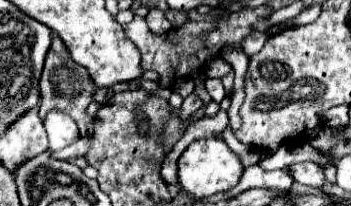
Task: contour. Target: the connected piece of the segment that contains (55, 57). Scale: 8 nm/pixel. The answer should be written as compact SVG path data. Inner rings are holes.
M53 36L53 44L45 58L45 68L41 76L41 94L43 100L39 104L39 116L45 118L49 110L61 110L63 114L69 114L81 128L81 136L89 138L93 134L93 116L87 116L87 106L93 100L93 94L97 90L97 84L91 80L85 66L79 66L69 56L67 46L61 42L59 36Z

